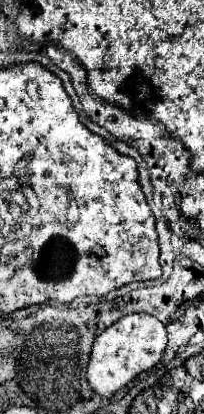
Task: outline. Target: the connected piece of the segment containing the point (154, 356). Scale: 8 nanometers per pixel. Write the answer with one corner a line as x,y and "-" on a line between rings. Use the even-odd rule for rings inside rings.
133,313
133,315
121,317
99,337
95,337
89,367
87,367
87,381
91,389
99,395
111,397
115,391
125,387
135,375
157,365
165,351
165,345
167,345
165,325
153,315

